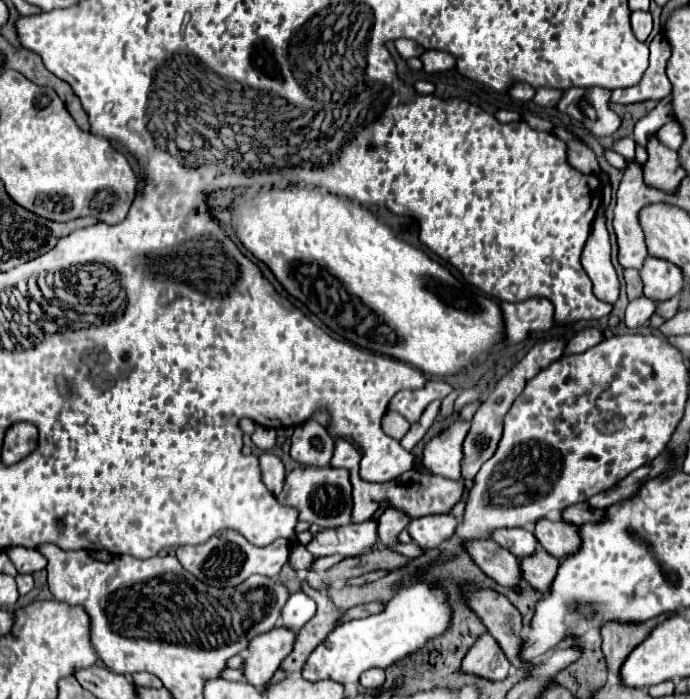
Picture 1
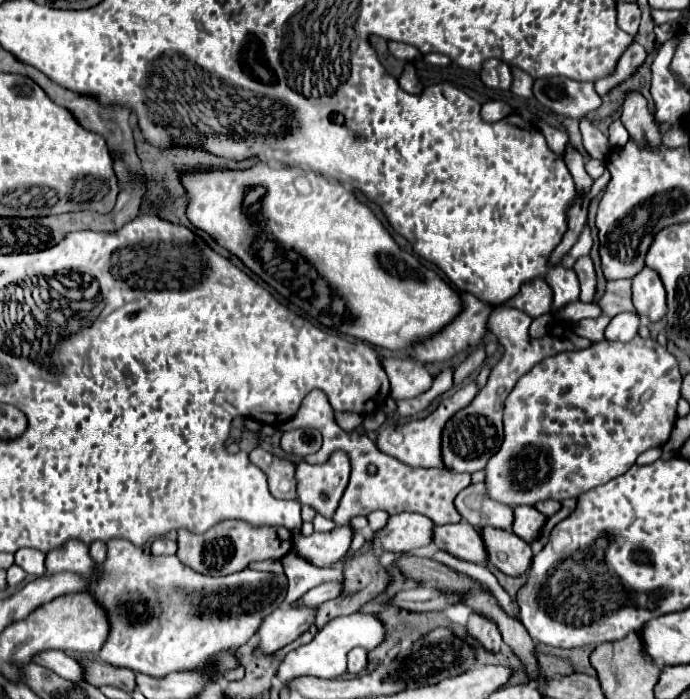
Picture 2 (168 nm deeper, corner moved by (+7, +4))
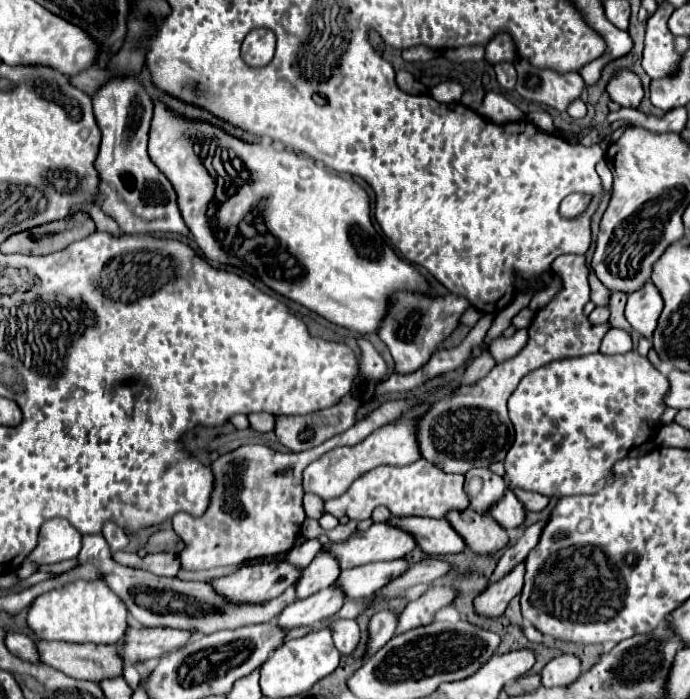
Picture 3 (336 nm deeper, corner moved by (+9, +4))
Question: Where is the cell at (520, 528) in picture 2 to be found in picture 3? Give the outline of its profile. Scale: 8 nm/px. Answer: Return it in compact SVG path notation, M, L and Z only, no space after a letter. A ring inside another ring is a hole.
M505 491L503 499L491 507L489 515L497 519L503 529L515 529L525 523L525 509L521 507L521 501L515 497L513 491Z

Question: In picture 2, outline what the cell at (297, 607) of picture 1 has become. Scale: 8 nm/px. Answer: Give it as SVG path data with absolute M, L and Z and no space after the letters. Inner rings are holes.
M327 581L327 583L313 587L311 591L307 591L307 595L303 595L303 599L299 599L297 603L307 603L309 607L319 607L325 601L337 599L341 593L343 593L343 583Z

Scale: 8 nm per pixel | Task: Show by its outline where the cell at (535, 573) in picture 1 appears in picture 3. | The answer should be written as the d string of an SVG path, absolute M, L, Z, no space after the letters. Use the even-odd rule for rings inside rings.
M453 511L447 515L451 527L465 539L467 547L477 555L491 555L503 551L509 543L505 529L489 515L479 515L475 511Z

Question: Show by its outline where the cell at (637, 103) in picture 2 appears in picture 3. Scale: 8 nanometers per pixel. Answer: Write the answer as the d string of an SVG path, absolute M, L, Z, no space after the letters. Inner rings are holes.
M619 71L609 83L607 83L609 97L619 103L621 107L639 107L643 99L643 87L635 73L631 71Z

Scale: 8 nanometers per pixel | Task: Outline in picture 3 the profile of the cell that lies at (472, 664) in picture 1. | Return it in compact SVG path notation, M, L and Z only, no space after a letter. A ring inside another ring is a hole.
M517 565L509 575L505 575L501 581L485 589L481 595L473 599L475 613L481 617L501 617L507 603L521 591L523 587L523 573L525 565Z

